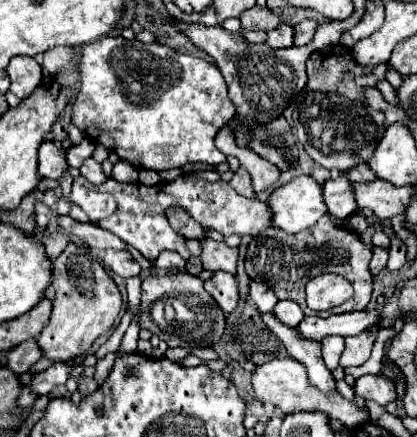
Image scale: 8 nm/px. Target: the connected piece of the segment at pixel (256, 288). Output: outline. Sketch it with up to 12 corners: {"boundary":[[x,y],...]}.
{"boundary":[[264,282],[250,284],[252,304],[270,312],[278,302],[274,290]]}

